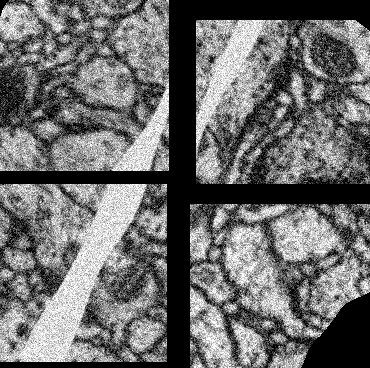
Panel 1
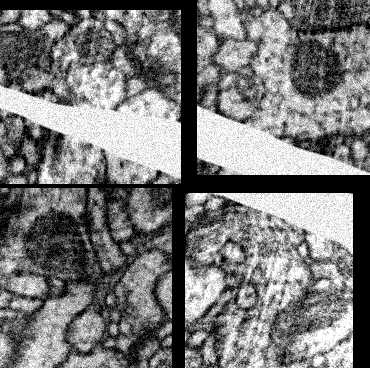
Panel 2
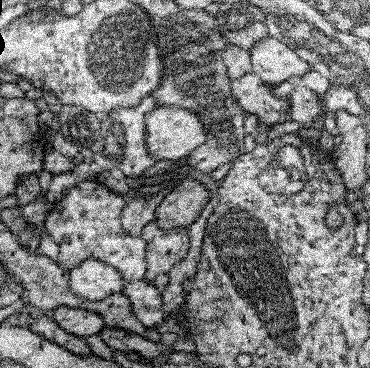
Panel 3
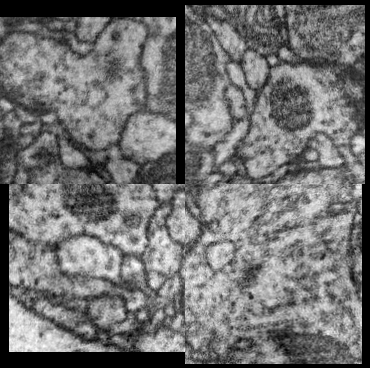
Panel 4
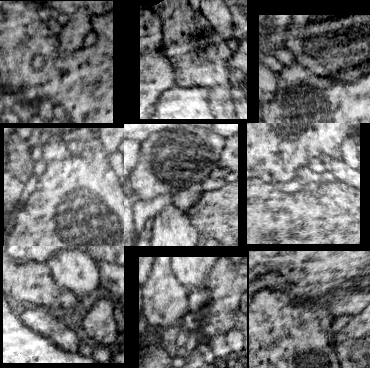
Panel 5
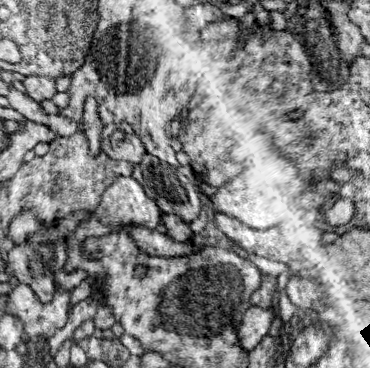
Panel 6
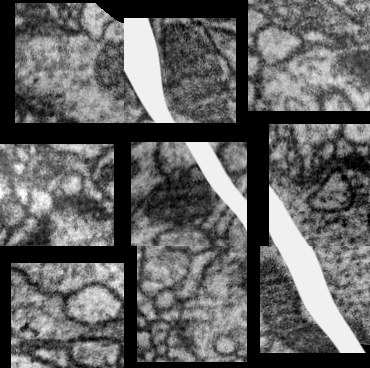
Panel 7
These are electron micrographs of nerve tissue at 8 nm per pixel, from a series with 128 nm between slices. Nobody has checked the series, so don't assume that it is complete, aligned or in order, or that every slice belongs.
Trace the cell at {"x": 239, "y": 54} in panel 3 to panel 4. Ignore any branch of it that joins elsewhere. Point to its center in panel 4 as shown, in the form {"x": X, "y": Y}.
{"x": 236, "y": 98}

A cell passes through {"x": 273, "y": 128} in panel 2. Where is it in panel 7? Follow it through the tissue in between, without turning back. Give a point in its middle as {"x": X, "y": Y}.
{"x": 291, "y": 94}

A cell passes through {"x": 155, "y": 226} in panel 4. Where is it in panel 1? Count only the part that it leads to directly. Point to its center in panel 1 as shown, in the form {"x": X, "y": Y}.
{"x": 262, "y": 286}

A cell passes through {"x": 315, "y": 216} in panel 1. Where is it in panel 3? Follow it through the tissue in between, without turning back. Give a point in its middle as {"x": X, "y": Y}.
{"x": 184, "y": 205}

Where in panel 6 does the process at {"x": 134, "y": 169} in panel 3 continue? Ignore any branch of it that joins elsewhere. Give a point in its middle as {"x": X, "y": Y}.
{"x": 179, "y": 230}

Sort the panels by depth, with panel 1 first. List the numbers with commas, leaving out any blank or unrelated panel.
1, 2, 6, 5, 4, 7, 3

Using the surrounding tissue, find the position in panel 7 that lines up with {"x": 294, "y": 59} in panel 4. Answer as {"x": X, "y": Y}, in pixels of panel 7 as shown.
{"x": 322, "y": 33}

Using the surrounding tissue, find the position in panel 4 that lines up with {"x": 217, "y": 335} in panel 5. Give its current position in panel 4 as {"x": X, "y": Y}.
{"x": 194, "y": 320}

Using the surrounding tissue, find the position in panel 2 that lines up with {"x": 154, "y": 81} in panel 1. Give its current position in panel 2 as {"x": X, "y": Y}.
{"x": 258, "y": 85}

